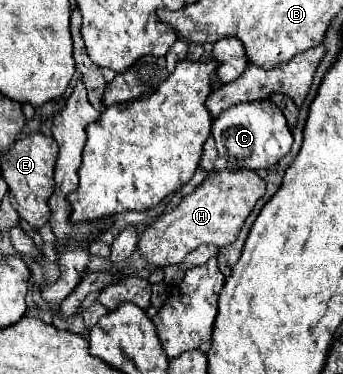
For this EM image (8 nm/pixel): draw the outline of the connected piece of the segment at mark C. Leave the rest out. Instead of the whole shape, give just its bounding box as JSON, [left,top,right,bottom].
[212,101,292,169]

